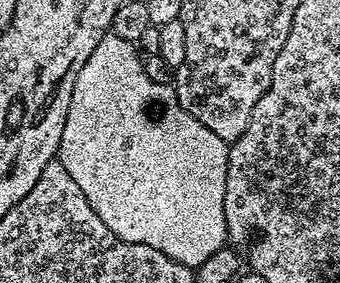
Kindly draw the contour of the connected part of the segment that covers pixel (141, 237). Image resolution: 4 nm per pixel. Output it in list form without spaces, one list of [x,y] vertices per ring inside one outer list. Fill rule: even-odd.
[[[110,35],[103,37],[101,43],[97,43],[97,51],[89,55],[85,67],[77,75],[77,83],[73,83],[73,99],[69,103],[69,115],[65,119],[65,131],[61,131],[61,143],[57,160],[63,164],[65,171],[73,175],[77,187],[85,191],[85,199],[97,211],[97,215],[122,241],[148,245],[173,259],[182,265],[198,267],[213,255],[213,251],[224,248],[228,244],[227,228],[225,227],[225,179],[227,178],[227,150],[228,142],[217,139],[209,127],[201,127],[193,115],[189,115],[181,107],[174,88],[164,82],[154,82],[143,70],[143,60],[140,50],[134,44],[125,39],[117,39]]]

